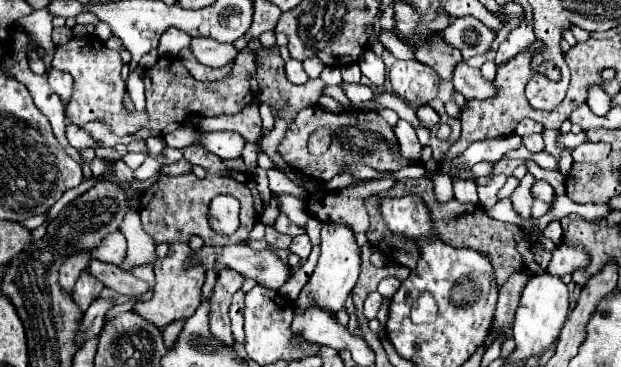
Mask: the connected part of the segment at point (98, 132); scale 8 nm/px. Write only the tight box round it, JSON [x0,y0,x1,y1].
[82,123,130,147]

